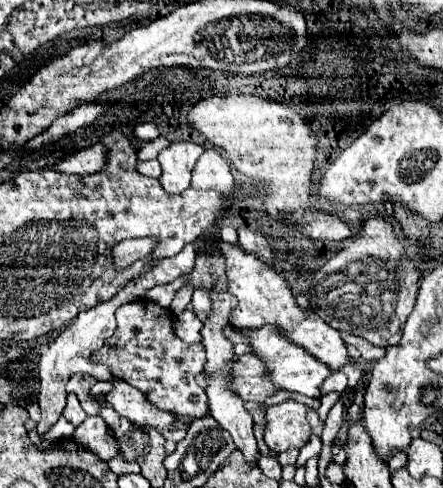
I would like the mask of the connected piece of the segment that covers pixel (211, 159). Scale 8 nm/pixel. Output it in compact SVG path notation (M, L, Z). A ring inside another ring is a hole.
M208 148L196 162L192 170L192 186L198 190L218 190L222 194L230 192L234 186L234 176L228 160L216 148Z

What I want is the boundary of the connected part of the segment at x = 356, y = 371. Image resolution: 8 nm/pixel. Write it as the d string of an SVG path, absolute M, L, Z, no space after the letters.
M350 360L350 362L342 368L342 372L348 376L348 388L354 390L354 388L358 386L358 382L360 382L360 376L362 376L360 366L358 366L354 360Z

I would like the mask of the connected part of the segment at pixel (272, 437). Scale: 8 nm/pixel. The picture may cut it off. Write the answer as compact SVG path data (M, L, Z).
M286 400L266 410L264 442L272 452L284 452L290 446L302 448L310 438L306 406L296 400Z

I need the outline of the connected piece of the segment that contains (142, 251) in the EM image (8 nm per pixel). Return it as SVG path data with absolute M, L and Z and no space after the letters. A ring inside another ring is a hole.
M140 238L140 240L122 240L116 244L112 258L116 260L116 268L122 270L128 264L132 264L138 258L148 258L154 250L156 240L154 238Z

